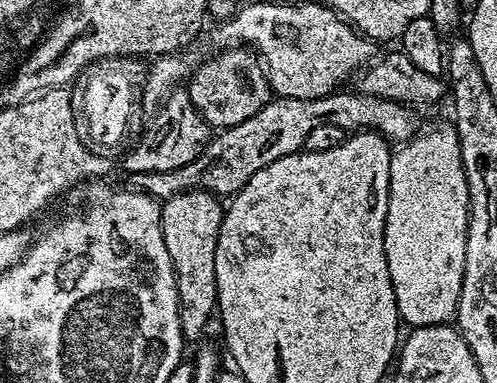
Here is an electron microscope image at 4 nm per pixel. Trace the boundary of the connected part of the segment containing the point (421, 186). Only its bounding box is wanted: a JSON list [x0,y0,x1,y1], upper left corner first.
[385,123,470,326]

